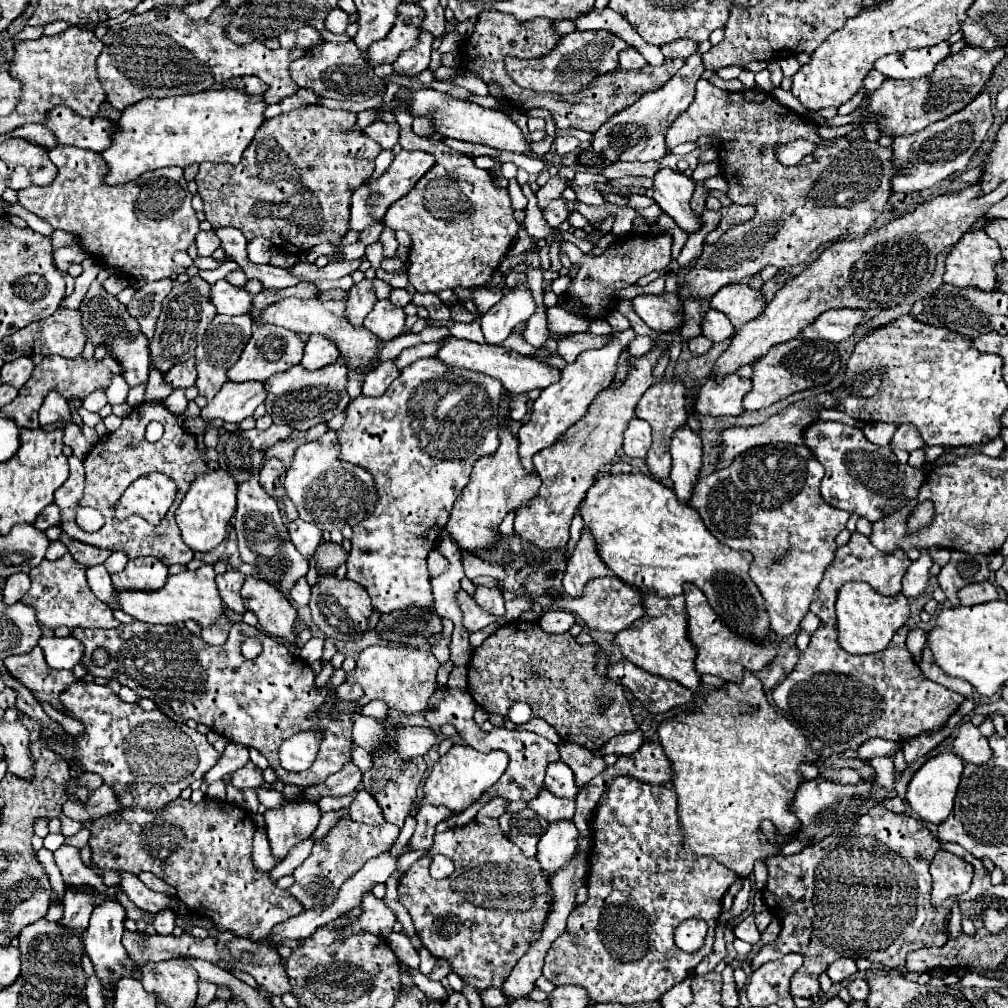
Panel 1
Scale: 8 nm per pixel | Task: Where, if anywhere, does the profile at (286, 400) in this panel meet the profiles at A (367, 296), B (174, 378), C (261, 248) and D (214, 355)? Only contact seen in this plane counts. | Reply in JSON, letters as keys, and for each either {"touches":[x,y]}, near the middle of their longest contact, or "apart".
{"A":"apart","B":"apart","C":"apart","D":"apart"}

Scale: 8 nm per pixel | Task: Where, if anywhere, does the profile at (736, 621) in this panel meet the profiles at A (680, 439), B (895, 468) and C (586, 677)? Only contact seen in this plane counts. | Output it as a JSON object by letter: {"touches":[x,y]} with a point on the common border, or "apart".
{"A":{"touches":[677,495]},"B":"apart","C":"apart"}

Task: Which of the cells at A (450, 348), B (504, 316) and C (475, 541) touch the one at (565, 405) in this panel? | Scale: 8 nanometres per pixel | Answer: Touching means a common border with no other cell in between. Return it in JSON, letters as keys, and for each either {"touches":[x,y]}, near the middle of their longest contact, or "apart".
{"A":{"touches":[555,382]},"B":"apart","C":{"touches":[519,457]}}

